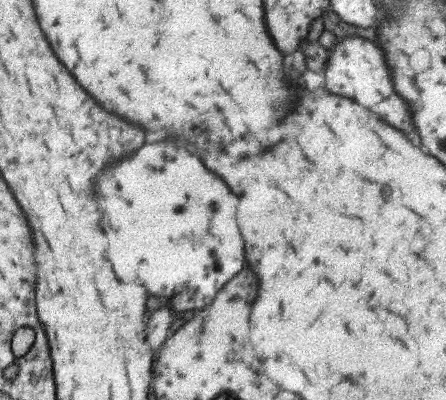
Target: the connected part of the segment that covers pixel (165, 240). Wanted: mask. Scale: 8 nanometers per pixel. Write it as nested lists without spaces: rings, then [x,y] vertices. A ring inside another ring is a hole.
[[[168,141],[146,143],[144,147],[134,151],[134,155],[124,157],[116,165],[106,167],[96,177],[96,201],[100,203],[100,207],[104,211],[104,223],[108,223],[108,227],[104,227],[104,235],[108,237],[108,243],[110,243],[106,249],[106,254],[108,261],[112,264],[112,269],[115,271],[115,276],[121,281],[139,283],[146,288],[148,297],[157,297],[163,303],[163,307],[169,307],[178,314],[192,311],[192,309],[199,311],[212,303],[218,291],[223,289],[244,267],[244,241],[240,237],[240,229],[236,223],[236,205],[240,203],[240,199],[224,185],[224,181],[220,177],[216,177],[214,173],[208,173],[208,169],[204,167],[204,163],[196,155],[188,153],[186,149],[178,147],[176,143],[168,143]]]

